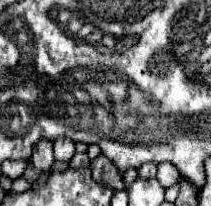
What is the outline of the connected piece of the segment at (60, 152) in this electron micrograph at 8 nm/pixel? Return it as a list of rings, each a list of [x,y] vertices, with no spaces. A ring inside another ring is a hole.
[[[59,137],[53,143],[53,151],[55,151],[55,159],[57,161],[69,161],[75,155],[75,143],[69,141],[67,137]]]

